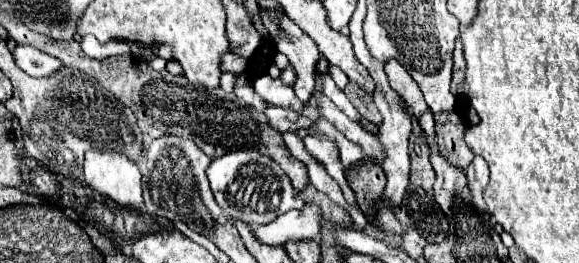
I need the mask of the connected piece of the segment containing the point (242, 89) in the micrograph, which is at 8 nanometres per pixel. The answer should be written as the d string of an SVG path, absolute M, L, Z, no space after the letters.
M241 74L241 76L239 76L239 80L237 80L237 84L235 84L235 94L237 94L239 100L243 100L245 104L253 106L253 108L259 110L259 112L263 112L263 110L267 108L267 102L261 100L261 98L253 92L253 88L251 88L251 78L249 78L247 74Z

